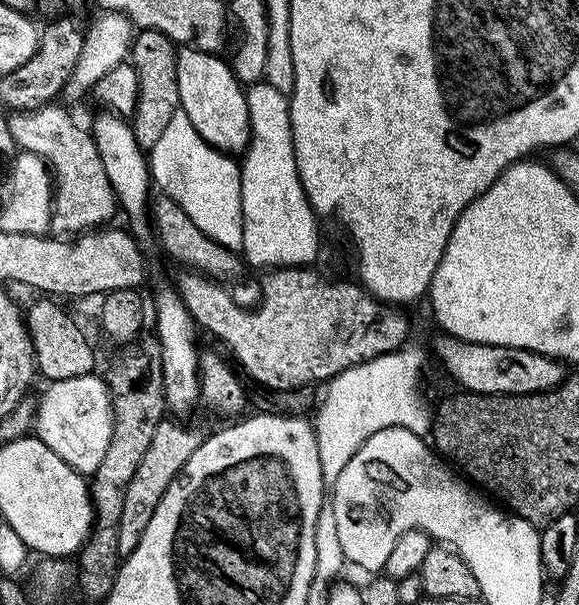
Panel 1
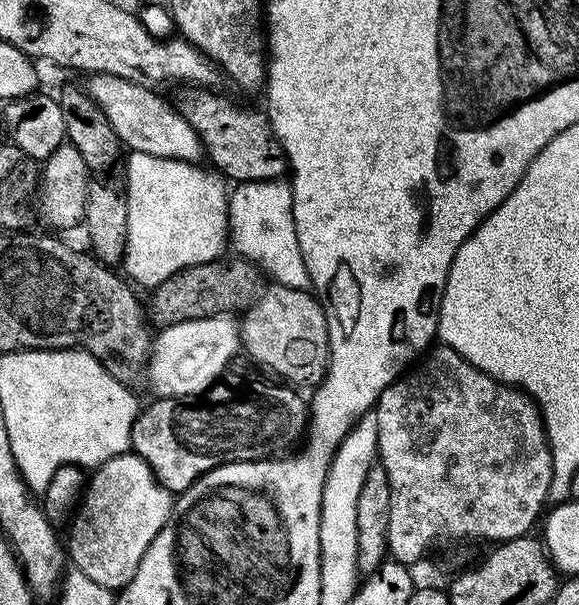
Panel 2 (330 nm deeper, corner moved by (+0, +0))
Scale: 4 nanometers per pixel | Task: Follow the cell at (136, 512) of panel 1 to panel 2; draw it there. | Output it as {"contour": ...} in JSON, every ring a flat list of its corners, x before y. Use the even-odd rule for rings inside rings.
{"contour":[[217,382,200,393,199,396,165,396,153,399,153,404,143,409,134,422,131,451,150,465,156,481,167,492,179,494,185,492,196,479,211,468,220,464,229,464,235,460,258,460,272,458,283,453,296,439,305,435,309,405,299,396,292,386,279,388,276,384,260,384,256,396,244,384,224,384]]}

